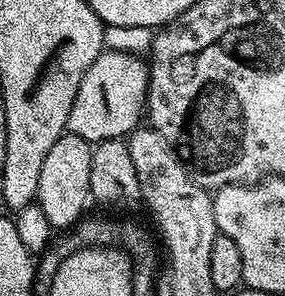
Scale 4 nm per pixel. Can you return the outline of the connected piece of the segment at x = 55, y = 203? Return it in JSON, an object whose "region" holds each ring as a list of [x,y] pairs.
{"region":[[[66,133],[54,141],[46,161],[42,164],[42,173],[38,177],[38,193],[35,203],[46,213],[46,221],[54,229],[71,229],[80,223],[83,211],[90,207],[90,157],[93,144],[82,137]]]}

